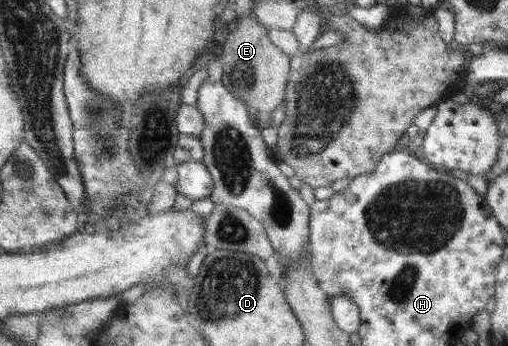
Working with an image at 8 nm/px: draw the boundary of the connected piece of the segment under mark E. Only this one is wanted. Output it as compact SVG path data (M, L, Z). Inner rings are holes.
M241 17L236 19L227 34L226 43L219 47L219 52L224 59L224 83L238 98L247 101L251 109L251 118L259 121L259 127L263 129L269 125L273 126L273 112L286 102L287 91L292 75L292 56L287 54L269 35L269 28L259 18Z

